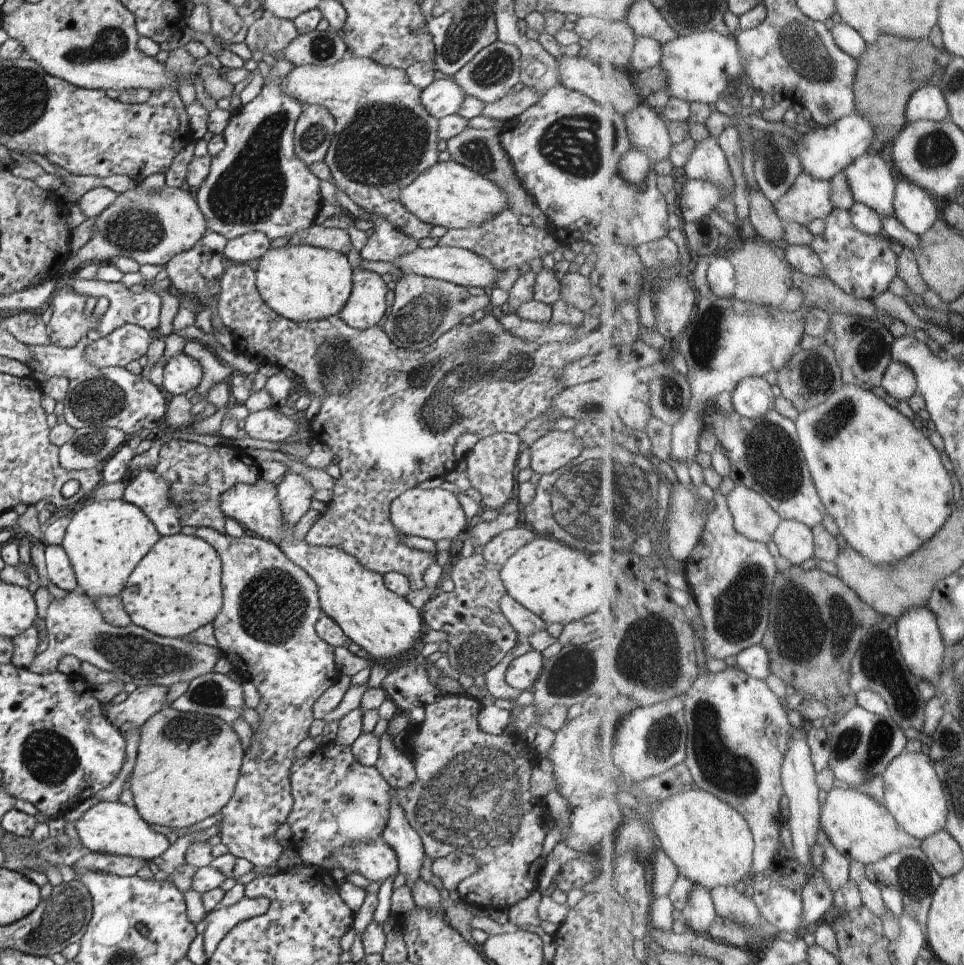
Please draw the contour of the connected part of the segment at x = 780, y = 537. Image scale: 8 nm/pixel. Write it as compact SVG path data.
M785 519L776 531L775 540L786 565L804 564L817 556L815 528L796 519Z

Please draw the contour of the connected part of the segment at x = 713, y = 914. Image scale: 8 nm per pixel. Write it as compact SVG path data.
M696 882L690 904L683 910L685 921L689 928L695 929L701 934L709 934L711 926L718 920L719 910L714 898L712 888Z

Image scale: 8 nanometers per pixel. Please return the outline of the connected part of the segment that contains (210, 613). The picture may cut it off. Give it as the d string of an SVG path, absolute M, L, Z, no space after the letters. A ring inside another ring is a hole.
M178 532L175 535L160 537L160 540L152 545L146 556L136 565L118 596L136 626L166 638L186 638L194 630L212 624L220 614L223 600L221 576L222 564L216 550L196 535Z

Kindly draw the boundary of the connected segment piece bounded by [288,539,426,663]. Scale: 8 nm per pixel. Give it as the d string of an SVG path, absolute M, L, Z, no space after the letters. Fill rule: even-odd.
M294 539L288 551L316 583L322 613L334 620L352 643L364 648L369 658L384 663L416 647L420 634L426 630L421 611L410 605L406 597L388 590L382 574L364 568L338 546L310 546L305 539Z

